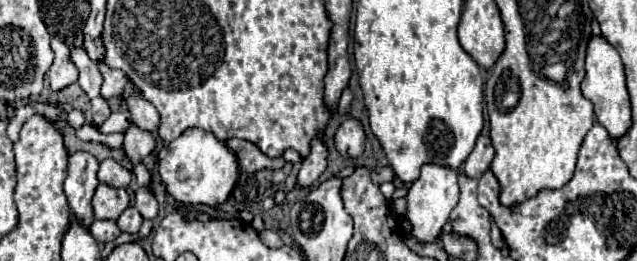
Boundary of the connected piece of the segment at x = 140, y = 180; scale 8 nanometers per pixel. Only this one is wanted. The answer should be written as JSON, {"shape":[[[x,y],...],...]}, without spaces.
{"shape":[[[136,163],[134,167],[132,167],[132,173],[136,177],[138,185],[149,187],[150,185],[150,174],[148,169],[142,165],[142,163]]]}

